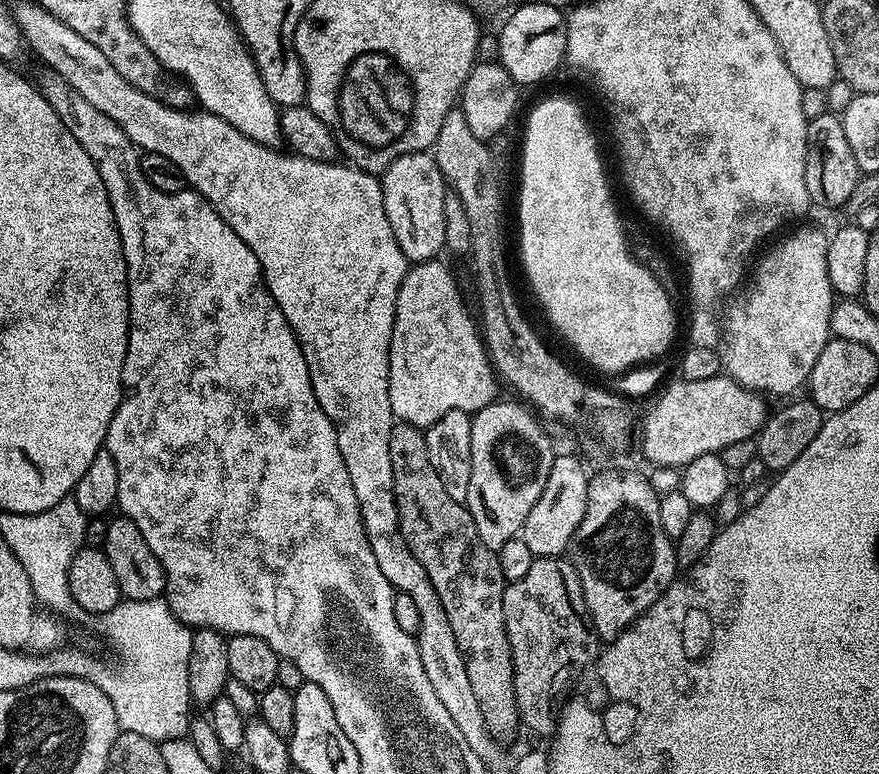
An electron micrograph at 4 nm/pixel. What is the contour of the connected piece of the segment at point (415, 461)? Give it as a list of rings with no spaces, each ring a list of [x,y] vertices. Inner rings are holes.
[[[399,422],[393,423],[390,434],[390,466],[394,466],[394,498],[400,515],[400,533],[406,546],[410,546],[410,554],[414,554],[414,558],[426,566],[426,574],[430,574],[430,582],[434,582],[434,590],[438,590],[442,606],[446,606],[446,618],[450,618],[458,650],[462,650],[462,658],[466,662],[466,675],[470,677],[470,686],[478,697],[478,706],[482,706],[482,718],[486,718],[490,734],[504,742],[507,736],[515,734],[516,728],[521,727],[514,698],[512,651],[502,610],[506,581],[500,569],[499,555],[491,552],[486,542],[478,538],[474,518],[468,513],[467,507],[454,502],[454,498],[446,494],[446,486],[442,486],[442,478],[438,478],[438,470],[430,466],[430,453],[426,451],[424,434],[423,428]]]

